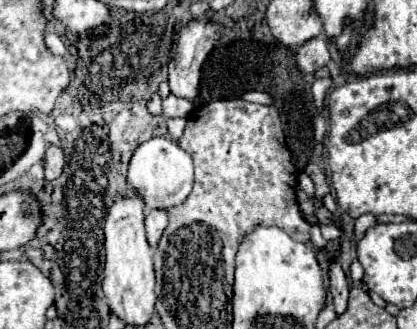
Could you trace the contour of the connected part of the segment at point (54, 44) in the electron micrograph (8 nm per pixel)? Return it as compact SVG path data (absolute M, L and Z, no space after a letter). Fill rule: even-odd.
M46 33L46 45L54 55L64 55L66 53L66 47L64 47L62 39L58 35L54 35L54 33Z

